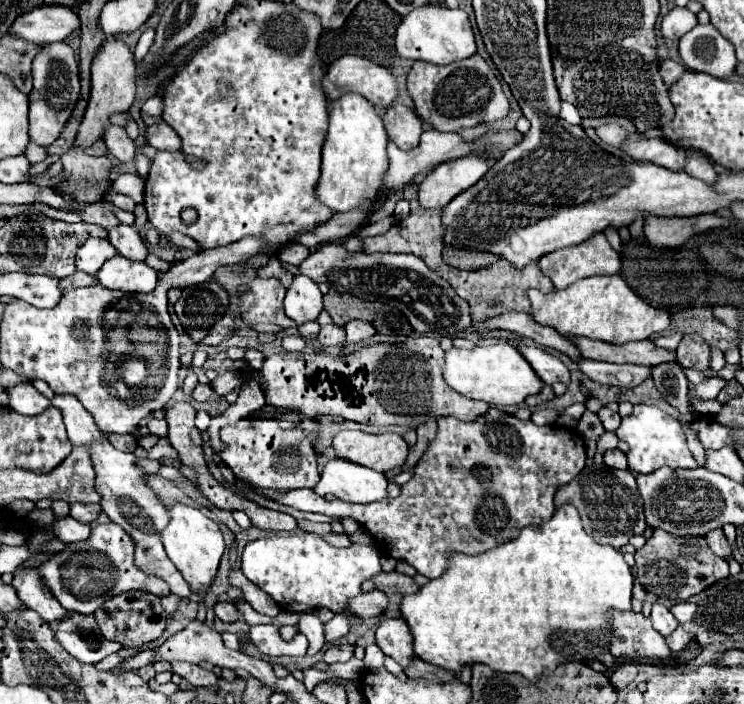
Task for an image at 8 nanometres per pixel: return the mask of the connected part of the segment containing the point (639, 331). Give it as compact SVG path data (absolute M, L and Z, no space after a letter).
M619 274L583 278L571 284L569 288L551 294L531 290L529 300L531 300L535 320L541 326L549 326L557 330L565 338L585 336L609 344L625 344L631 340L647 340L653 334L669 328L669 314L641 300Z

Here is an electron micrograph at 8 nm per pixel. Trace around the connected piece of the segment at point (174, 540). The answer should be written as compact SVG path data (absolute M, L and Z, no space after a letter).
M185 504L171 506L169 514L171 514L171 522L161 532L169 560L177 566L177 570L183 574L183 578L187 580L187 584L193 588L195 594L199 594L201 590L211 590L211 582L217 574L219 560L225 550L225 542L219 526L211 518L207 518L201 510Z

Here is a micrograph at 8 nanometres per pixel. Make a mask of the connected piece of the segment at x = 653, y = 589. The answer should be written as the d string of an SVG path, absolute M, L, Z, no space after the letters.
M653 530L653 536L647 540L647 544L635 552L635 578L647 592L655 594L657 598L669 598L675 602L687 600L689 596L699 594L713 582L727 576L727 562L711 552L705 538L679 538L665 530Z

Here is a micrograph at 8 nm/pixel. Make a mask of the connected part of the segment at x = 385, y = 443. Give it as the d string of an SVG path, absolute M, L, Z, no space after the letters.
M343 430L333 438L335 456L355 464L389 472L405 464L407 444L399 434L365 434L359 430Z

